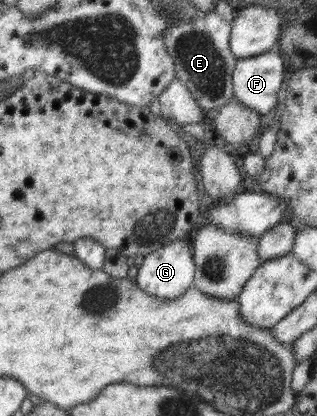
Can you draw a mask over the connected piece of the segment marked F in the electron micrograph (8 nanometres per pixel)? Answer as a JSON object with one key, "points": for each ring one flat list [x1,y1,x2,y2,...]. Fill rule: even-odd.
{"points":[[276,49,249,56,248,58,237,58,232,78,234,96,240,104,244,104,244,107,258,112,267,119,277,109,278,92,282,88,285,76,286,68,283,64,283,58]]}

